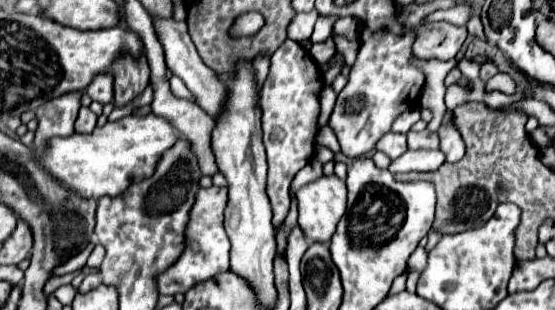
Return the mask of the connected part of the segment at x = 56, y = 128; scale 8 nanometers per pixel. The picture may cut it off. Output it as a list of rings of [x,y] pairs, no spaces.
[[[72,92],[62,94],[60,98],[52,98],[50,102],[44,102],[44,106],[38,106],[36,110],[38,130],[34,140],[36,148],[42,148],[54,136],[74,134],[74,122],[80,110],[80,98],[82,92]]]

